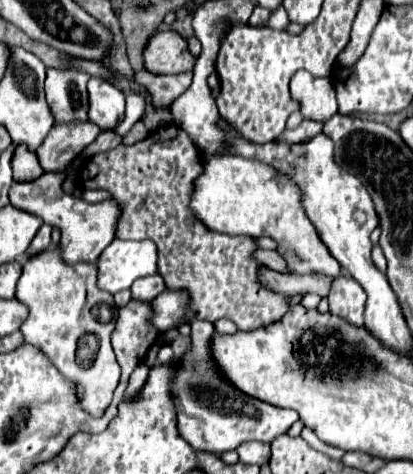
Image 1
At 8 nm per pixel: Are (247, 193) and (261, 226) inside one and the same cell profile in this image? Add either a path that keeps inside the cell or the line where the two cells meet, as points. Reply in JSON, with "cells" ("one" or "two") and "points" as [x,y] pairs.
{"cells":"one","points":[[250,212]]}

